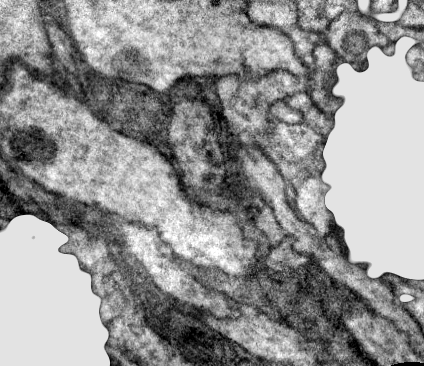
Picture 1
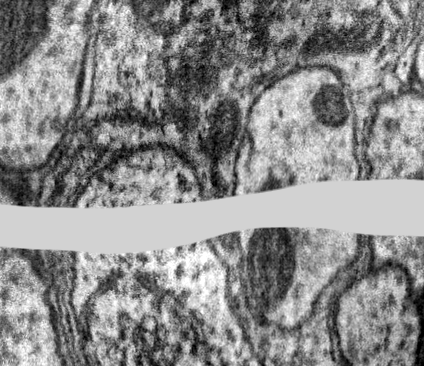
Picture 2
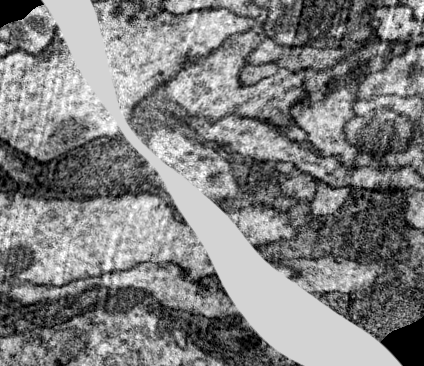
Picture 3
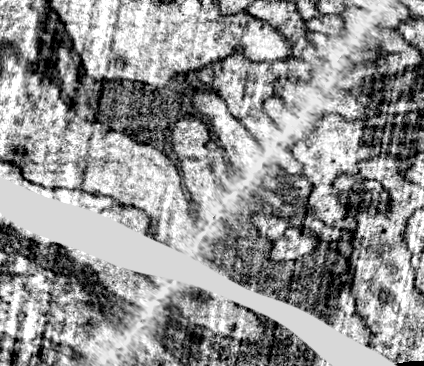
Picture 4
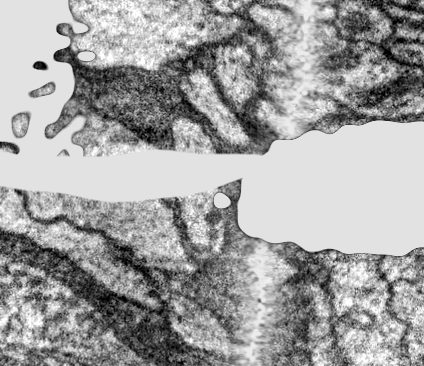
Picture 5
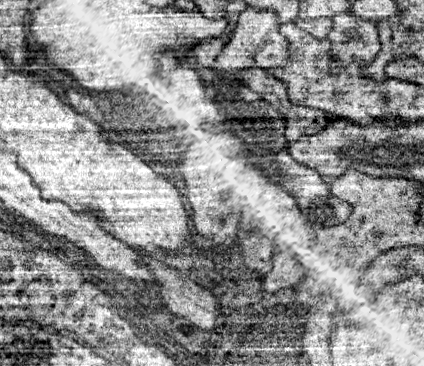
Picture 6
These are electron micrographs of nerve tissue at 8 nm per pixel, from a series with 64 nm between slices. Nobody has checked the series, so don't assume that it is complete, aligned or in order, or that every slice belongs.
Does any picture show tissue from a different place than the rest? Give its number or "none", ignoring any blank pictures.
2

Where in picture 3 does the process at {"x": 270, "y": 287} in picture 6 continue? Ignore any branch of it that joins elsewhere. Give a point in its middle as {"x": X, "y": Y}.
{"x": 327, "y": 201}

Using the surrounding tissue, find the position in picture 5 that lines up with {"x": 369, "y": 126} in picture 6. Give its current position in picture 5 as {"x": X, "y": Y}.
{"x": 377, "y": 113}

